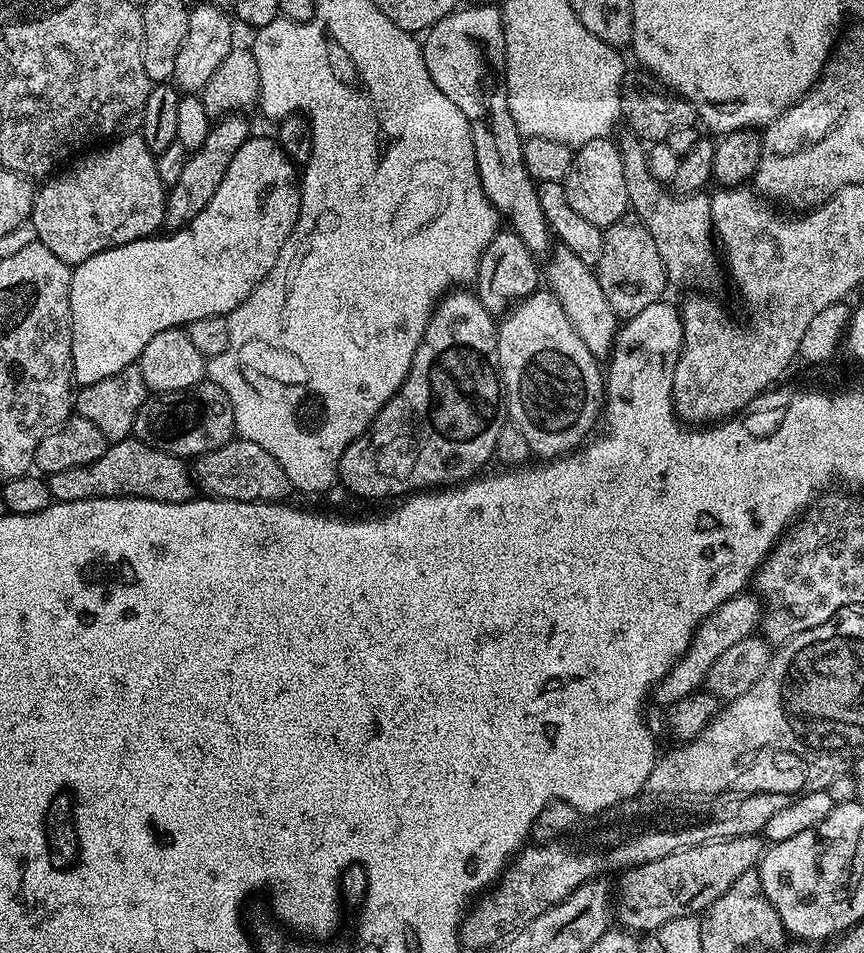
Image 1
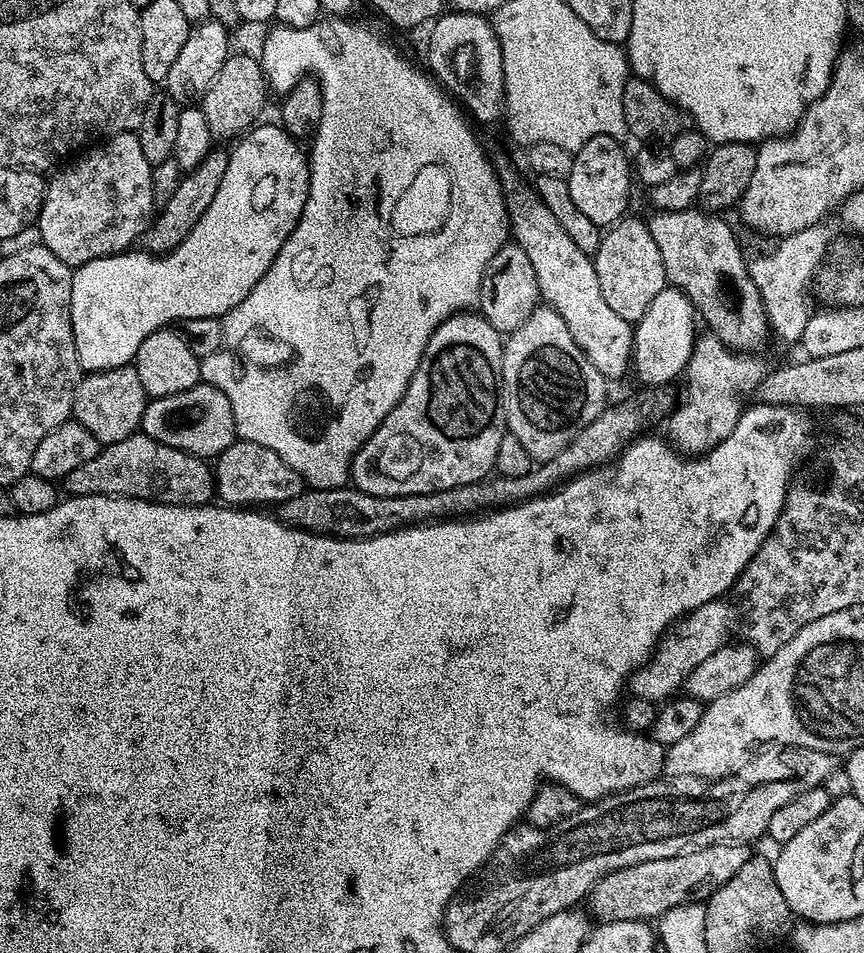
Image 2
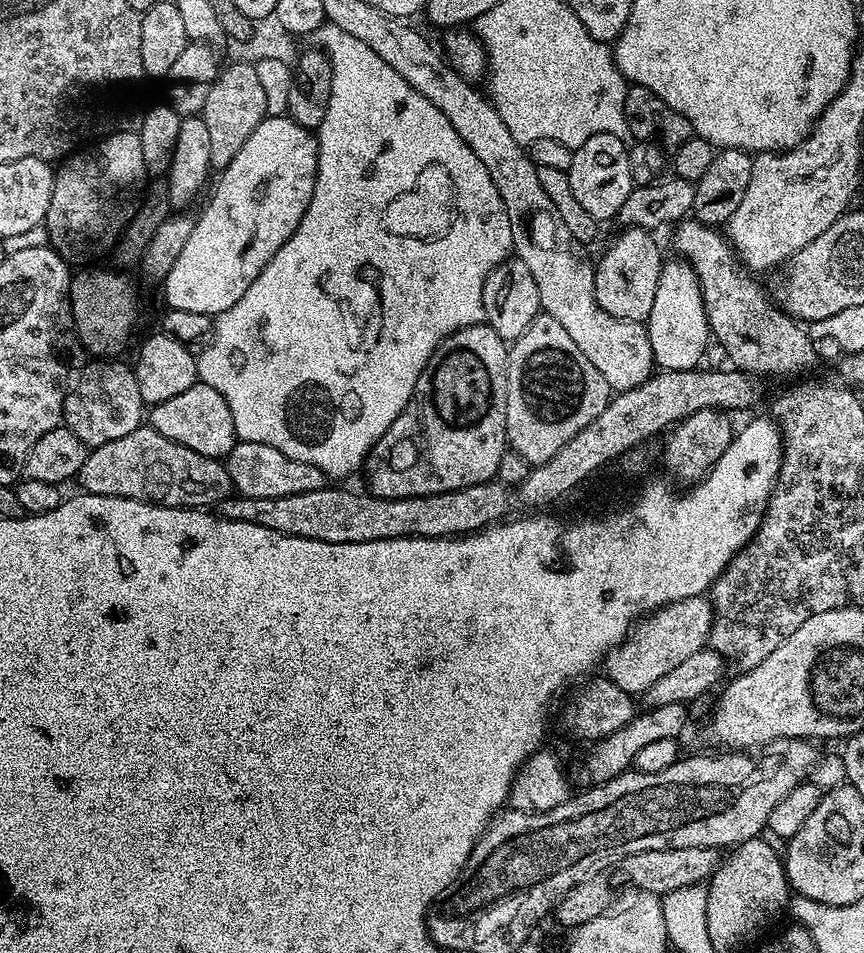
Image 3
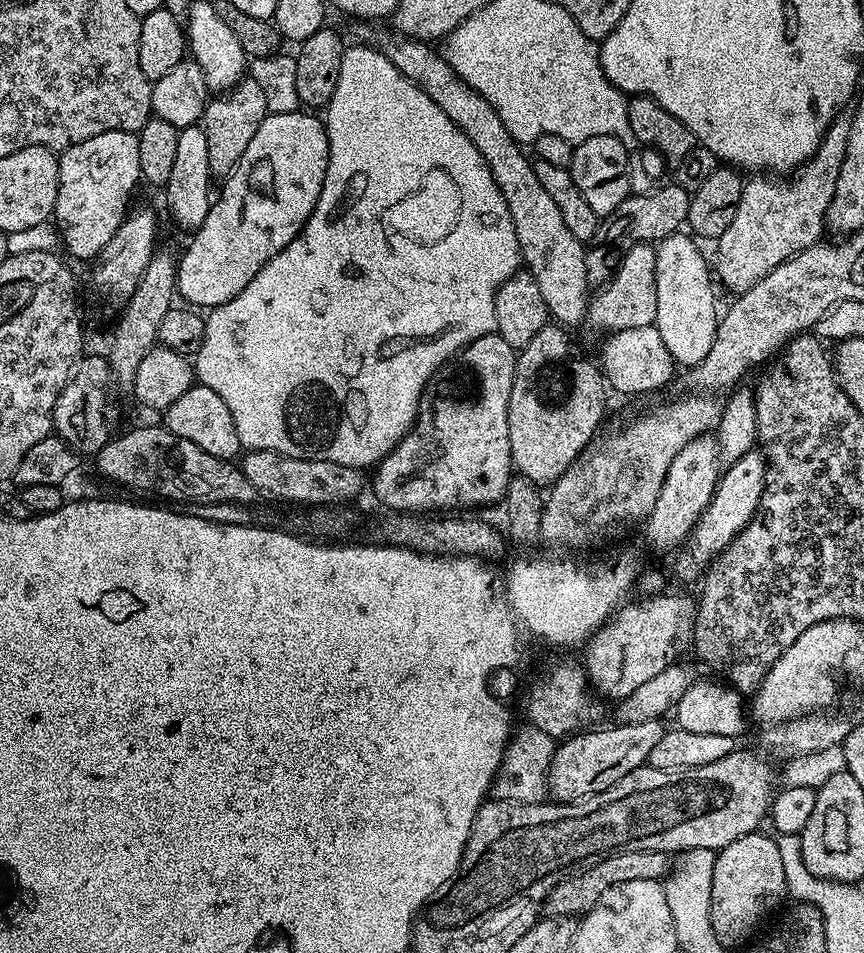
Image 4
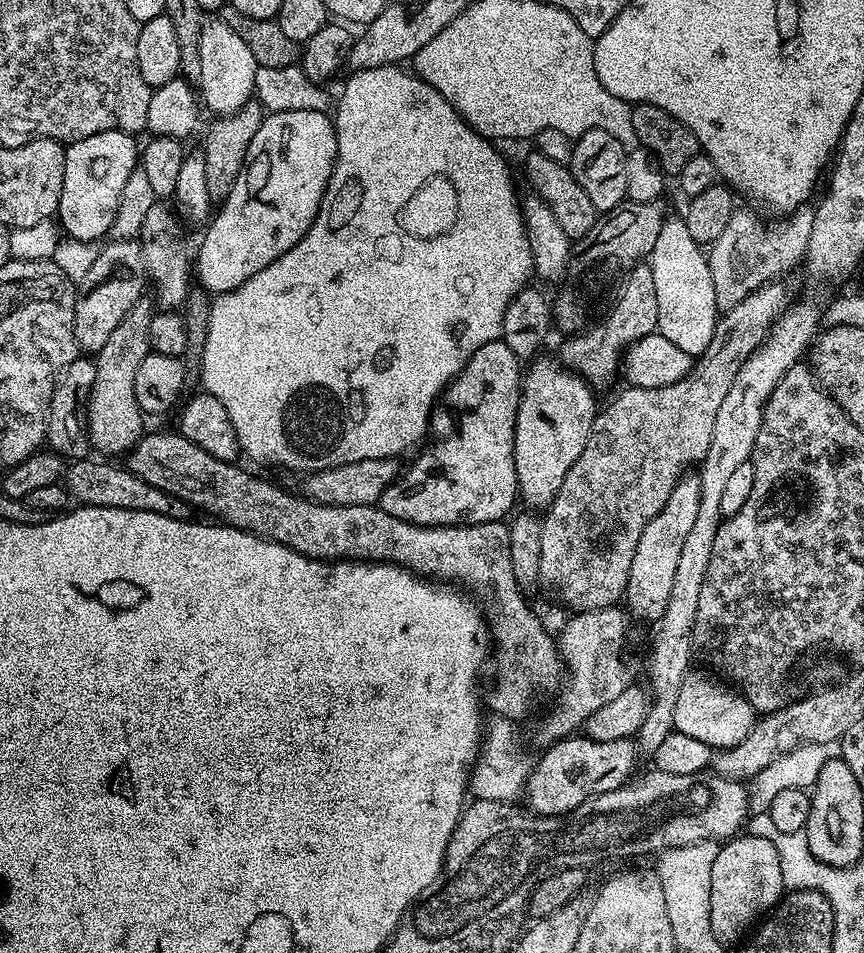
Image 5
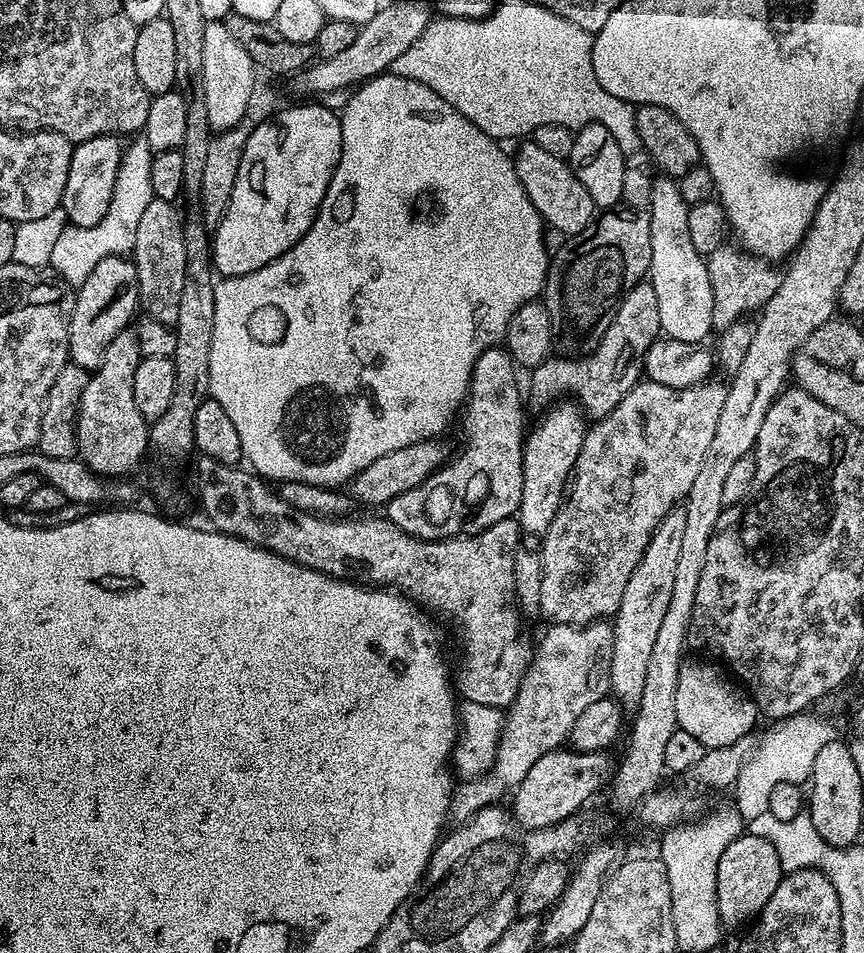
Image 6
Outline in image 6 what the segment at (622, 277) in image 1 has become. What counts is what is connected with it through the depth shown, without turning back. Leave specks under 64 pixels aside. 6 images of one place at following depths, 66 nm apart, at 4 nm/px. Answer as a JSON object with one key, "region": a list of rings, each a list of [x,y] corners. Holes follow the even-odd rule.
{"region":[[[641,282],[624,293],[622,302],[602,338],[587,354],[575,358],[567,354],[553,354],[531,369],[526,384],[526,396],[539,410],[544,410],[561,398],[571,398],[589,417],[610,414],[635,384],[639,384],[644,370],[644,355],[661,335],[658,318],[658,298],[651,282]]]}

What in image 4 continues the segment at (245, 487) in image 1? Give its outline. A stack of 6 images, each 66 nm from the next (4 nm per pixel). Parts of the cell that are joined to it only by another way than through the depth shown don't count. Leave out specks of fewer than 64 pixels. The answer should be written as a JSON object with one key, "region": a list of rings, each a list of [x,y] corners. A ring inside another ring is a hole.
{"region":[[[248,450],[243,453],[242,459],[239,461],[238,466],[243,470],[246,474],[246,478],[250,482],[250,486],[254,486],[256,488],[257,493],[261,497],[264,496],[273,496],[276,500],[285,500],[288,504],[304,504],[303,506],[340,506],[345,502],[352,502],[348,500],[352,500],[356,495],[359,494],[363,488],[366,488],[366,480],[364,484],[364,476],[365,473],[358,468],[347,468],[346,466],[342,466],[338,462],[330,462],[329,460],[311,460],[310,458],[294,458],[293,456],[283,456],[282,454],[278,454],[274,450]]]}

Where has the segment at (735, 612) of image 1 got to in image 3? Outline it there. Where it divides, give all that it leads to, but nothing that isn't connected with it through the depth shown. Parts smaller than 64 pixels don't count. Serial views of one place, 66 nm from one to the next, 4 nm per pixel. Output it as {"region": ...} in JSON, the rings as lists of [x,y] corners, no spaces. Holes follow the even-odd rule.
{"region":[[[707,595],[672,600],[663,608],[658,608],[655,612],[643,617],[633,627],[623,642],[608,653],[602,665],[603,671],[608,671],[605,672],[607,679],[613,680],[622,690],[633,694],[643,694],[650,686],[654,686],[654,682],[658,682],[660,678],[670,674],[670,670],[674,670],[674,666],[682,666],[682,662],[686,662],[686,658],[702,651],[707,645],[711,625],[712,601]]]}

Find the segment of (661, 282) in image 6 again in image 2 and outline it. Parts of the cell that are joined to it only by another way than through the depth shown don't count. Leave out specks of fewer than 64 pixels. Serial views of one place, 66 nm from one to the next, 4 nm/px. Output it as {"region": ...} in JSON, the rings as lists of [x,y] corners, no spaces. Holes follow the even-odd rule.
{"region":[[[666,286],[652,299],[644,317],[635,321],[630,368],[633,373],[636,371],[641,385],[664,386],[683,373],[694,343],[692,316],[694,320],[694,305],[688,301],[688,295],[679,288]]]}

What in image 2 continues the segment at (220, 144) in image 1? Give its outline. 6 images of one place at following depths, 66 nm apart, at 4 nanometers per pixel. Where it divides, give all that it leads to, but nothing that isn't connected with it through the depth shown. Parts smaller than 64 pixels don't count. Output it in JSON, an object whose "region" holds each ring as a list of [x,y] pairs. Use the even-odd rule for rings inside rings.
{"region":[[[213,147],[212,151],[206,154],[206,158],[198,162],[198,166],[187,169],[181,175],[174,194],[170,194],[170,202],[159,205],[148,231],[142,237],[143,247],[147,251],[153,254],[173,252],[184,241],[186,234],[190,234],[190,230],[198,226],[198,218],[202,218],[210,202],[214,202],[214,194],[218,194],[218,186],[222,186],[222,177],[226,174],[229,153],[220,148],[223,147]]]}

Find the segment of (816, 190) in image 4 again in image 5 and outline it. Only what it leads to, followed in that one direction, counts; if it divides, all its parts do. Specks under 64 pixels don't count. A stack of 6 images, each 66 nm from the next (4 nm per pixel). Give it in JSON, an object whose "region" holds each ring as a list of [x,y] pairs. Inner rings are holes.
{"region":[[[744,206],[737,207],[726,225],[726,230],[707,249],[706,255],[710,266],[710,278],[714,278],[714,294],[716,295],[717,309],[727,310],[738,306],[742,298],[754,294],[763,284],[770,284],[781,279],[783,272],[791,268],[801,267],[804,255],[810,242],[810,229],[814,226],[814,211],[805,206],[796,209],[787,218],[776,218],[773,224],[767,224],[760,216],[755,216],[750,209]]]}

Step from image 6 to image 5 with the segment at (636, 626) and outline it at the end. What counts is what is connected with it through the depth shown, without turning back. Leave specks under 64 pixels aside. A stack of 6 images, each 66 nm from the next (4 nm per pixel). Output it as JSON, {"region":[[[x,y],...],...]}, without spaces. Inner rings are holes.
{"region":[[[699,475],[681,476],[674,490],[670,490],[666,506],[662,506],[646,530],[642,530],[642,538],[638,538],[638,550],[634,550],[634,562],[630,562],[630,578],[624,591],[627,607],[633,617],[641,616],[644,620],[656,622],[666,610],[666,602],[670,602],[670,590],[674,586],[674,574],[678,570],[678,557],[682,555],[682,545],[698,515],[699,497]]]}

